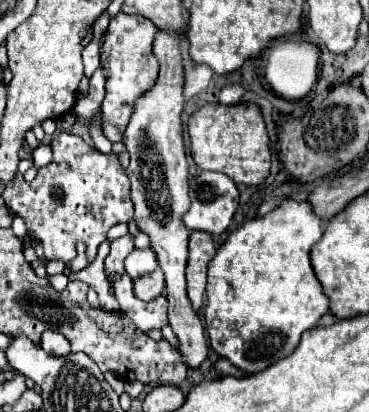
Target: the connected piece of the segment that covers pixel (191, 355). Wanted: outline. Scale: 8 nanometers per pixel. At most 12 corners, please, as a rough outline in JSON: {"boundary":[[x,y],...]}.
{"boundary":[[179,35],[125,129],[135,223],[165,273],[183,363],[207,357],[187,297],[189,171]]}

